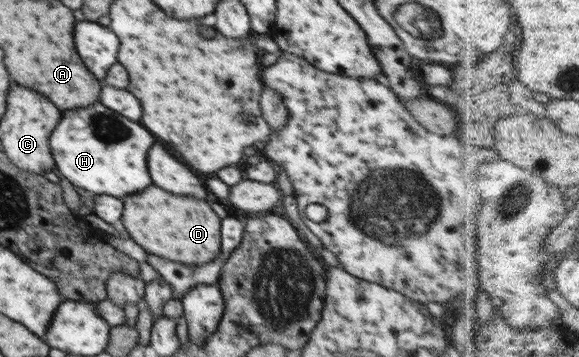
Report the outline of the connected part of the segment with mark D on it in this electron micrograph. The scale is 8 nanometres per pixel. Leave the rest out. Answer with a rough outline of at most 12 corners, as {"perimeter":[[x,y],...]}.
{"perimeter":[[158,186],[124,198],[121,228],[150,254],[216,263],[220,218]]}

